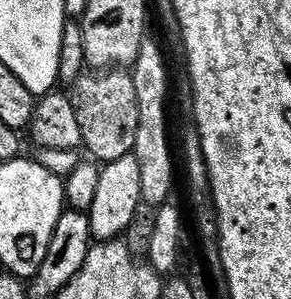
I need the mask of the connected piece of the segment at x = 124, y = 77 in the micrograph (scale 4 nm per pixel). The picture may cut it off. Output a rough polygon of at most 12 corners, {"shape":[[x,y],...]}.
{"shape":[[122,69],[69,88],[82,143],[108,164],[133,152],[138,85]]}

